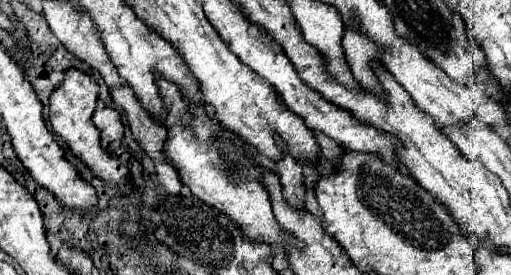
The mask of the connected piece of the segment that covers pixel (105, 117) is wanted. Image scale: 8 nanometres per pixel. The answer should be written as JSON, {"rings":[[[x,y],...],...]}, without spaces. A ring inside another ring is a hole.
{"rings":[[[113,108],[95,110],[93,122],[101,130],[101,134],[103,134],[103,144],[111,144],[113,140],[123,138],[123,130],[125,128],[123,128],[123,120],[121,120],[117,110],[113,110]]]}

